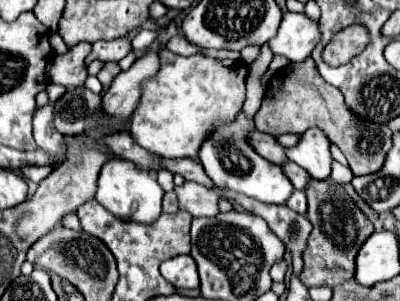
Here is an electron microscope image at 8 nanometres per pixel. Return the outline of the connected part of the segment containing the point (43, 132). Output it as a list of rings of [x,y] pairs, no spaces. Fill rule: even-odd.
[[[53,102],[47,106],[41,106],[33,114],[33,138],[39,148],[43,148],[49,154],[61,156],[63,154],[63,138],[57,128],[53,128]]]

